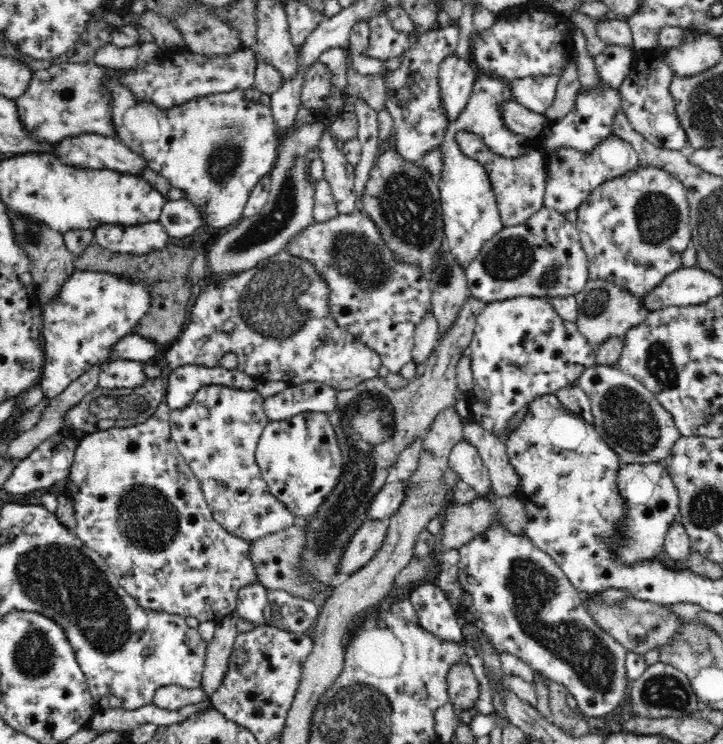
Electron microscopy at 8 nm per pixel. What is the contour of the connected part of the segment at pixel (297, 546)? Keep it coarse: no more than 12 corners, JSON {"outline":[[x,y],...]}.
{"outline":[[295,524],[250,542],[250,562],[267,590],[322,605],[331,586],[298,573],[306,548]]}

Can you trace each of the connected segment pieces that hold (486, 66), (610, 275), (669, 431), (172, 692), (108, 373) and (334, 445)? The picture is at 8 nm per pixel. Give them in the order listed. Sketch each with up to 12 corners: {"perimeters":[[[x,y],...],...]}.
{"perimeters":[[[526,3],[471,39],[471,64],[507,82],[559,78],[568,17]],[[638,164],[576,209],[589,278],[638,299],[691,242],[684,185]],[[614,365],[576,385],[622,464],[665,462],[681,437],[672,415]],[[172,684],[158,688],[152,703],[178,710],[208,700],[202,687]],[[106,362],[99,386],[136,388],[147,380],[144,363]],[[327,414],[269,421],[256,462],[299,521],[343,466]]]}

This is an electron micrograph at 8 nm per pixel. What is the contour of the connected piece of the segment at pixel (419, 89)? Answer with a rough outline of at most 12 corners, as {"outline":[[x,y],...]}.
{"outline":[[388,7],[399,34],[415,38],[383,75],[385,109],[400,156],[440,150],[450,124],[438,64],[455,52],[455,23],[418,31]]}

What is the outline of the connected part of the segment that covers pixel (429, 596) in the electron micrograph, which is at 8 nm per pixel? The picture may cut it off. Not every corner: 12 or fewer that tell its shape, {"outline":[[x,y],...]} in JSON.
{"outline":[[432,581],[412,588],[418,624],[440,640],[462,641],[456,614]]}

